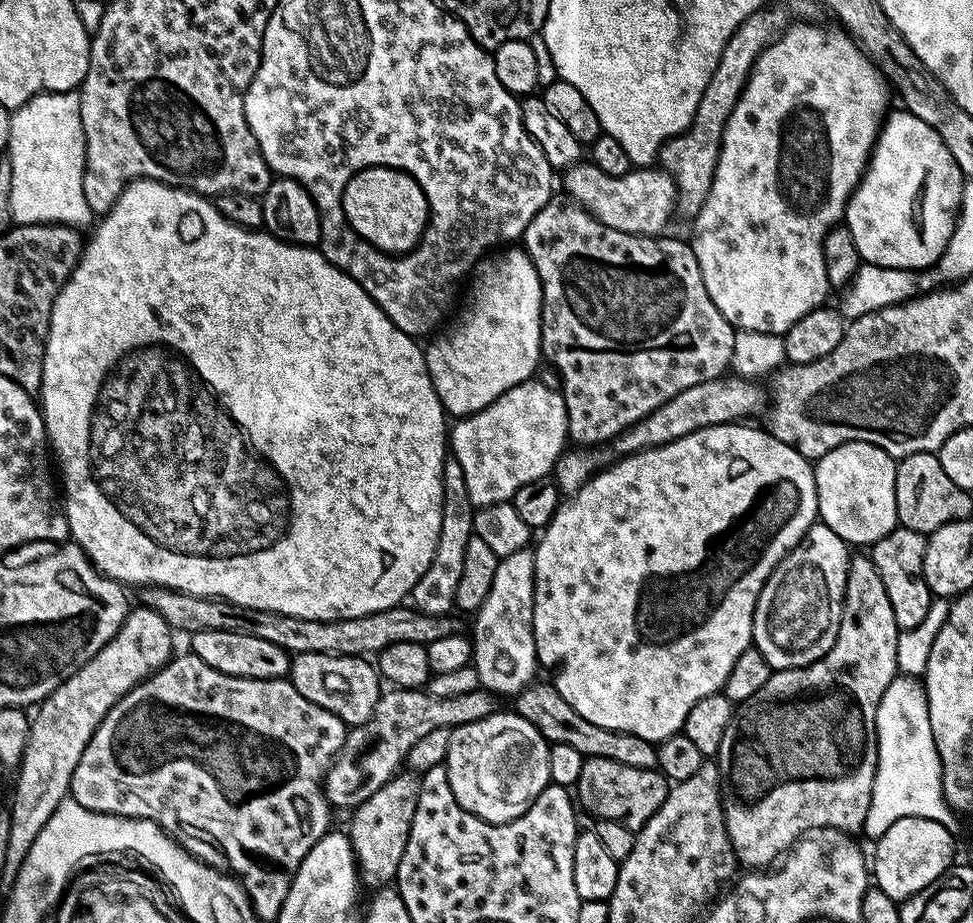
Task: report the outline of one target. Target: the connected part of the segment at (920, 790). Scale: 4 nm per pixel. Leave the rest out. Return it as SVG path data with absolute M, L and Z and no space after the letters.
M897 674L890 686L886 686L886 694L882 694L882 702L878 702L876 745L878 766L863 835L868 835L869 841L878 841L898 818L930 818L930 822L952 828L954 813L944 800L942 766L930 730L923 679Z

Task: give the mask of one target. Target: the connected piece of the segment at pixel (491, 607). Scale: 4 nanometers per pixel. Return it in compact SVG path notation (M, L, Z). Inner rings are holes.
M531 547L518 550L518 554L500 557L498 570L494 570L490 594L486 594L486 602L482 602L474 614L476 629L470 632L471 667L476 668L475 679L486 692L519 694L537 679L538 661L534 642L535 557Z

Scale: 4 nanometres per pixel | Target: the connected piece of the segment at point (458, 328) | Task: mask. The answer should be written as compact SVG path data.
M508 246L485 256L471 273L463 300L459 305L460 313L458 308L424 348L430 382L434 384L445 413L452 418L473 416L478 410L490 406L502 398L506 390L533 379L537 375L536 367L542 364L542 282L534 262L523 247Z

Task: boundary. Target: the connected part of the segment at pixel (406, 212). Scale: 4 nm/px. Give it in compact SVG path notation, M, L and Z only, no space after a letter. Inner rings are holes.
M372 170L358 176L348 186L346 210L348 218L352 220L352 224L348 224L352 230L360 230L364 236L368 236L370 240L384 248L390 250L404 248L406 258L416 254L416 250L424 244L430 226L434 224L432 200L424 184L416 176L414 182L410 182L408 178L386 170Z

